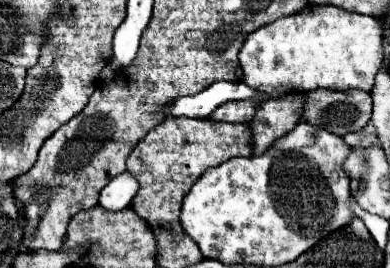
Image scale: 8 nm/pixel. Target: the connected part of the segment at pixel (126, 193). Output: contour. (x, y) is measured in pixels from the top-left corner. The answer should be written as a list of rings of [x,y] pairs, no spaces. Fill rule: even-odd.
[[[125,171],[123,175],[111,179],[111,183],[103,187],[101,197],[99,197],[99,205],[107,211],[125,209],[125,207],[129,207],[131,199],[135,197],[137,189],[139,189],[137,181]]]

